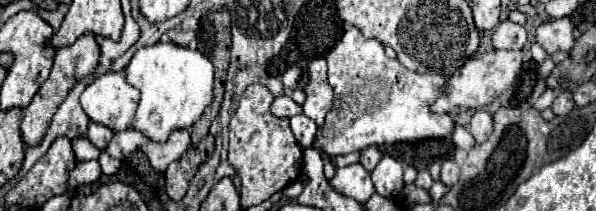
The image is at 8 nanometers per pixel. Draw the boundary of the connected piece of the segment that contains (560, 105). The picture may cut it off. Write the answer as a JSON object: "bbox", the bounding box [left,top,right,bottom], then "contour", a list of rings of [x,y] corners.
{"bbox":[551,91,575,115],"contour":[[[563,91],[563,93],[553,101],[551,109],[553,109],[555,115],[567,115],[569,111],[573,111],[573,109],[575,109],[575,101],[573,101],[571,91]]]}

